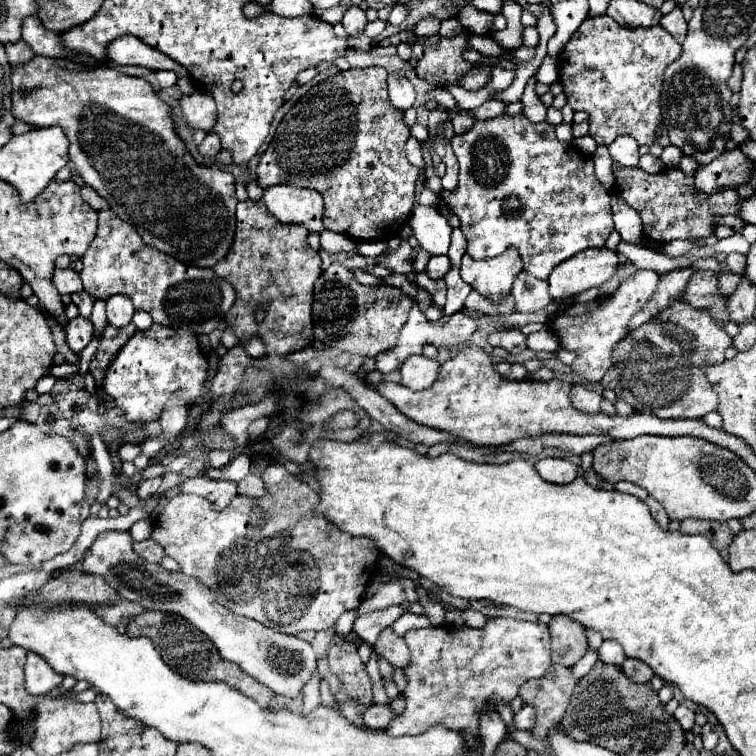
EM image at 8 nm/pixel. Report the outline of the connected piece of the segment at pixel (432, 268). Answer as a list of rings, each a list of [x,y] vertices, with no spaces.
[[[447,255],[444,256],[432,256],[428,266],[426,266],[426,274],[432,278],[432,280],[438,280],[438,278],[444,278],[444,274],[450,269],[451,263]]]

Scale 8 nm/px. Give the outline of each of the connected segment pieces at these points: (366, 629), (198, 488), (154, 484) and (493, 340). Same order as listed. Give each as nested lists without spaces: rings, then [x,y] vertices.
[[[390,606],[390,608],[384,608],[384,610],[378,610],[378,612],[368,612],[368,614],[362,614],[356,618],[354,626],[352,626],[352,632],[364,640],[366,644],[374,644],[376,642],[376,636],[386,628],[390,626],[402,612],[400,606]]]
[[[194,476],[194,478],[184,480],[180,490],[184,494],[200,494],[208,502],[212,502],[212,506],[216,510],[226,508],[230,504],[230,500],[238,494],[234,482],[214,482],[204,476]]]
[[[162,476],[150,478],[150,480],[142,480],[142,482],[138,484],[138,490],[136,490],[138,498],[140,498],[140,500],[146,500],[146,498],[154,496],[156,490],[158,490],[158,486],[160,486],[160,482],[162,482]]]
[[[518,328],[496,330],[496,332],[488,334],[488,344],[506,348],[510,354],[518,354],[518,352],[522,352],[526,348],[526,336]]]

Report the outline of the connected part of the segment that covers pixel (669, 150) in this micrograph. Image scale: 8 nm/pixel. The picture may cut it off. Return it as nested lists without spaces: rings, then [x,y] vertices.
[[[666,146],[660,160],[666,168],[678,168],[678,162],[682,158],[682,150],[678,146]]]

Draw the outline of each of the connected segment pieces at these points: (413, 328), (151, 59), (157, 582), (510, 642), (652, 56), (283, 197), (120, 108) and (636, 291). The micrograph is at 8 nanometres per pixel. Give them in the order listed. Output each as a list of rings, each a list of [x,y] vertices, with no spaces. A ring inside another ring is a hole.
[[[414,302],[412,310],[410,310],[410,316],[408,316],[408,322],[404,324],[404,328],[402,328],[402,332],[400,332],[400,338],[398,338],[396,348],[392,348],[390,352],[382,352],[382,356],[376,356],[376,358],[374,358],[374,360],[376,360],[376,370],[382,372],[382,374],[388,374],[388,372],[396,370],[396,368],[402,364],[402,360],[406,360],[408,356],[412,356],[412,354],[422,354],[422,348],[424,348],[426,344],[432,344],[432,346],[436,346],[436,348],[442,348],[442,346],[446,346],[446,348],[464,346],[476,328],[478,328],[478,318],[476,318],[476,316],[468,316],[466,312],[458,312],[458,314],[450,316],[450,318],[444,320],[444,322],[432,324],[432,322],[426,320],[426,316],[424,316],[424,312],[420,310],[418,302]]]
[[[134,36],[116,38],[108,46],[108,56],[116,64],[132,64],[132,66],[146,66],[150,70],[172,70],[178,76],[186,76],[186,70],[180,64],[174,64],[170,56],[156,52],[154,48],[146,46],[142,40]]]
[[[102,532],[88,548],[82,560],[82,570],[104,576],[108,584],[122,594],[122,598],[134,600],[146,610],[180,614],[212,640],[224,660],[238,664],[246,674],[258,678],[276,694],[284,694],[288,698],[296,698],[300,694],[302,686],[316,670],[316,654],[310,642],[298,636],[276,632],[274,628],[268,628],[252,618],[230,612],[216,602],[214,590],[198,584],[190,576],[180,572],[166,572],[158,564],[148,564],[138,558],[132,550],[132,542],[134,540],[128,532]]]
[[[490,618],[488,624],[480,630],[476,628],[424,628],[408,630],[404,640],[412,652],[412,660],[406,666],[404,674],[408,678],[406,708],[390,724],[390,736],[404,734],[422,734],[434,724],[444,724],[452,730],[472,730],[478,732],[478,718],[482,710],[492,708],[496,700],[512,700],[518,694],[518,688],[528,678],[540,678],[550,666],[550,634],[548,626],[540,622],[520,622],[510,618]]]
[[[592,16],[586,18],[580,28],[572,34],[564,50],[558,54],[558,68],[560,68],[560,84],[568,98],[572,110],[586,112],[590,116],[590,136],[608,146],[614,138],[628,134],[640,146],[654,144],[656,128],[662,122],[660,112],[660,92],[662,92],[662,72],[680,56],[682,46],[674,40],[670,32],[666,32],[660,24],[654,28],[622,28],[618,22],[610,20],[610,16]]]
[[[276,184],[274,188],[266,188],[262,200],[268,206],[270,214],[282,224],[304,224],[310,232],[324,230],[324,202],[320,192]]]
[[[34,56],[30,62],[14,66],[12,114],[16,120],[38,128],[60,126],[70,140],[70,162],[76,166],[82,180],[108,202],[110,210],[116,212],[118,218],[134,226],[146,244],[180,258],[182,264],[198,268],[214,268],[218,260],[226,258],[226,252],[234,242],[234,208],[238,204],[234,194],[234,176],[216,166],[202,166],[192,158],[174,128],[174,110],[160,100],[146,80],[124,76],[106,64],[84,66],[70,58]],[[82,118],[92,118],[88,130],[96,124],[96,136],[80,134]]]
[[[638,270],[634,276],[626,278],[618,290],[610,296],[602,296],[590,302],[578,302],[566,308],[562,314],[548,322],[548,328],[556,334],[560,348],[576,354],[572,370],[590,382],[600,382],[610,368],[610,354],[616,342],[628,334],[628,324],[636,312],[640,312],[646,302],[654,296],[660,274],[654,270]]]

